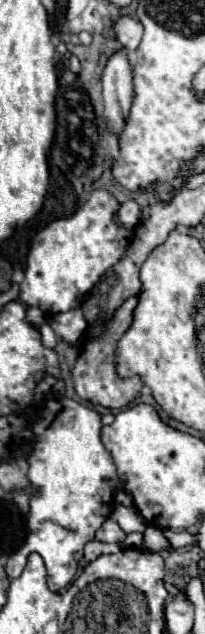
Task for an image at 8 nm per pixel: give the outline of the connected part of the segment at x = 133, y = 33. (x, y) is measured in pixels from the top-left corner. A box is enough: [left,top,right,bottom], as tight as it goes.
[114,18,142,50]

